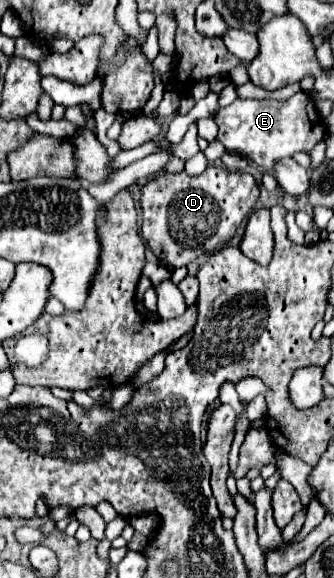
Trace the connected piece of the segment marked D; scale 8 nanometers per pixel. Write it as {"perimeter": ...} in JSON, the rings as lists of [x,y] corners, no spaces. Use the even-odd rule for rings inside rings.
{"perimeter":[[[209,166],[199,176],[159,174],[143,186],[141,234],[153,254],[169,268],[181,268],[199,256],[213,252],[221,242],[229,242],[237,226],[259,200],[259,186],[247,172],[229,172],[227,168]]]}

